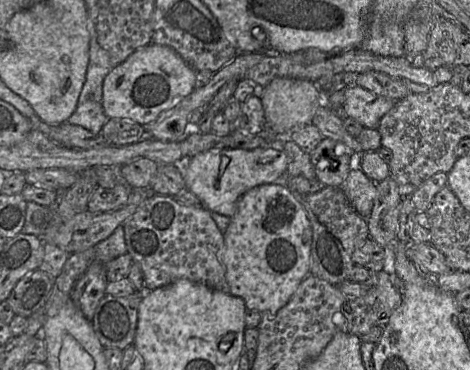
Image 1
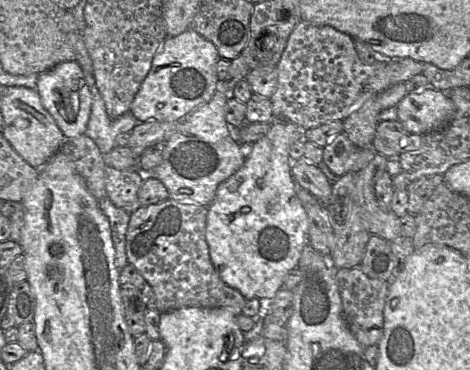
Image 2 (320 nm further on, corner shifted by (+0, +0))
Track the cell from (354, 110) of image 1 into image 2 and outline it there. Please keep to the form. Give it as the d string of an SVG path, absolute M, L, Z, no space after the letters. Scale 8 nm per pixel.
M429 88L421 93L407 93L396 105L397 121L410 134L425 135L448 124L454 106L447 92Z

